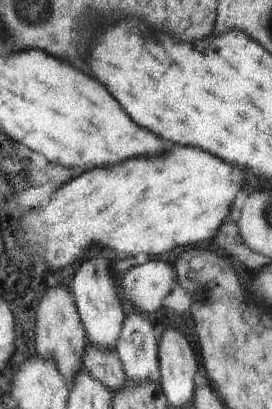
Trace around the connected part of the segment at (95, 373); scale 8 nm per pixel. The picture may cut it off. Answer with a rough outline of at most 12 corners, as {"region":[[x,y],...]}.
{"region":[[88,344],[83,357],[87,374],[118,393],[127,379],[117,353]]}

